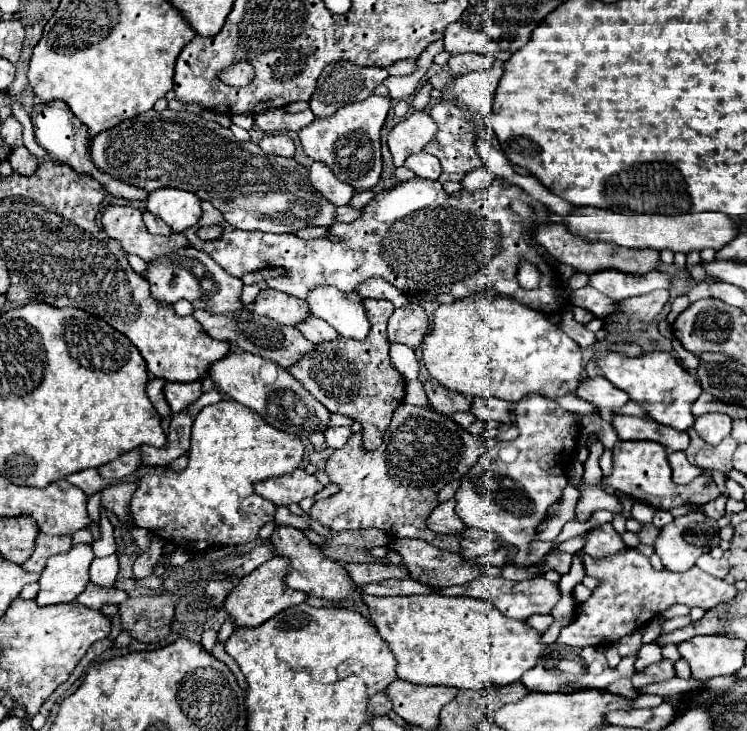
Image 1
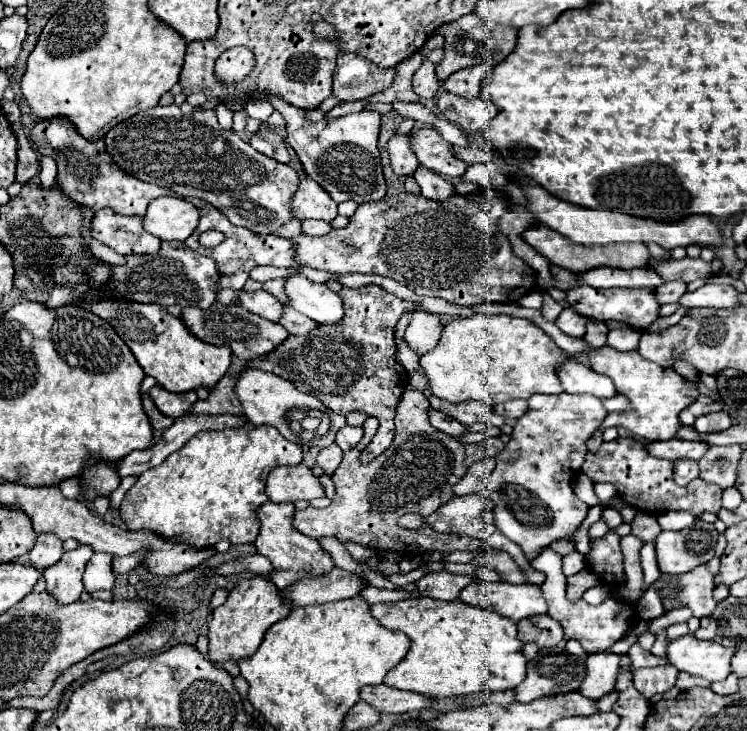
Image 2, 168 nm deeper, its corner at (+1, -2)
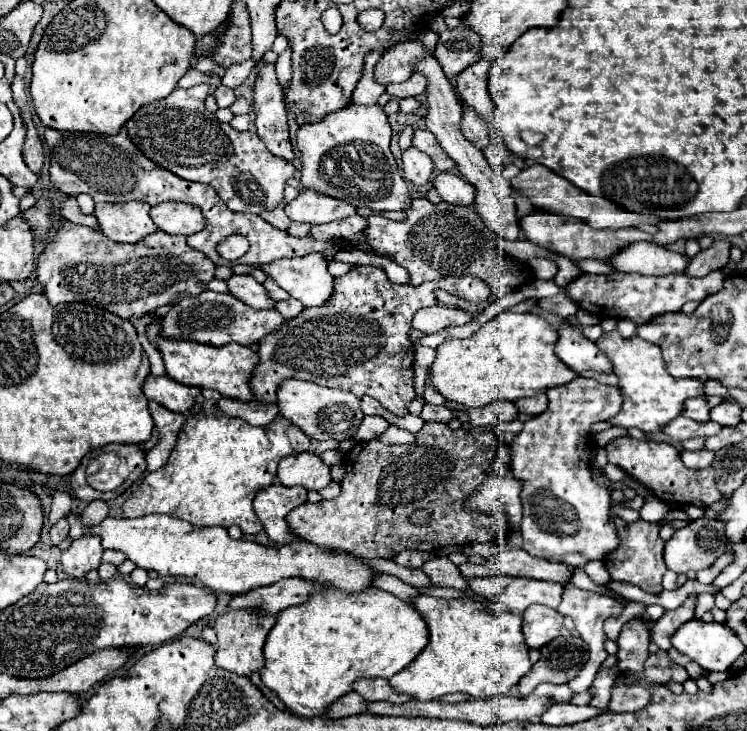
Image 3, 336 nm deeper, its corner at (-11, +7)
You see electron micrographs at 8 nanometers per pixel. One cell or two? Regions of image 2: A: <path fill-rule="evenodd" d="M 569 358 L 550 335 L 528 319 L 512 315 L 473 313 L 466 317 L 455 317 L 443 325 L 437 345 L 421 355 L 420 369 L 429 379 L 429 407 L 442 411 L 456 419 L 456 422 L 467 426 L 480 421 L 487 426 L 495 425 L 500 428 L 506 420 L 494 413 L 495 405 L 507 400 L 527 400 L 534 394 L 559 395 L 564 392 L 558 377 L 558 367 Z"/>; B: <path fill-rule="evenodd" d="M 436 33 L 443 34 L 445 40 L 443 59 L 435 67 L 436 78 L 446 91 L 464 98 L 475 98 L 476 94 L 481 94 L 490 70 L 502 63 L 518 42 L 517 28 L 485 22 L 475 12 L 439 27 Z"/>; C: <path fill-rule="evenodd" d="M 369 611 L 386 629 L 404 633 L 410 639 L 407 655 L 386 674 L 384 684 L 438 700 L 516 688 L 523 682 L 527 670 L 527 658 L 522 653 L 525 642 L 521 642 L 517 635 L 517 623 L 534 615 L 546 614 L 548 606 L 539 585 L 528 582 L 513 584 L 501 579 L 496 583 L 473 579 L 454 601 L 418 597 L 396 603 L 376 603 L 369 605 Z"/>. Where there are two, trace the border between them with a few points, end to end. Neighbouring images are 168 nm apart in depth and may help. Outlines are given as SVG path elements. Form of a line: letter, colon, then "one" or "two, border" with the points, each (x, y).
A: two, border (430, 393), (454, 403), (474, 400), (483, 402), (492, 408)
B: two, border (489, 70), (483, 62), (471, 64), (455, 70), (442, 83)
C: two, border (457, 599), (468, 604), (482, 606), (491, 612), (503, 614), (516, 624)

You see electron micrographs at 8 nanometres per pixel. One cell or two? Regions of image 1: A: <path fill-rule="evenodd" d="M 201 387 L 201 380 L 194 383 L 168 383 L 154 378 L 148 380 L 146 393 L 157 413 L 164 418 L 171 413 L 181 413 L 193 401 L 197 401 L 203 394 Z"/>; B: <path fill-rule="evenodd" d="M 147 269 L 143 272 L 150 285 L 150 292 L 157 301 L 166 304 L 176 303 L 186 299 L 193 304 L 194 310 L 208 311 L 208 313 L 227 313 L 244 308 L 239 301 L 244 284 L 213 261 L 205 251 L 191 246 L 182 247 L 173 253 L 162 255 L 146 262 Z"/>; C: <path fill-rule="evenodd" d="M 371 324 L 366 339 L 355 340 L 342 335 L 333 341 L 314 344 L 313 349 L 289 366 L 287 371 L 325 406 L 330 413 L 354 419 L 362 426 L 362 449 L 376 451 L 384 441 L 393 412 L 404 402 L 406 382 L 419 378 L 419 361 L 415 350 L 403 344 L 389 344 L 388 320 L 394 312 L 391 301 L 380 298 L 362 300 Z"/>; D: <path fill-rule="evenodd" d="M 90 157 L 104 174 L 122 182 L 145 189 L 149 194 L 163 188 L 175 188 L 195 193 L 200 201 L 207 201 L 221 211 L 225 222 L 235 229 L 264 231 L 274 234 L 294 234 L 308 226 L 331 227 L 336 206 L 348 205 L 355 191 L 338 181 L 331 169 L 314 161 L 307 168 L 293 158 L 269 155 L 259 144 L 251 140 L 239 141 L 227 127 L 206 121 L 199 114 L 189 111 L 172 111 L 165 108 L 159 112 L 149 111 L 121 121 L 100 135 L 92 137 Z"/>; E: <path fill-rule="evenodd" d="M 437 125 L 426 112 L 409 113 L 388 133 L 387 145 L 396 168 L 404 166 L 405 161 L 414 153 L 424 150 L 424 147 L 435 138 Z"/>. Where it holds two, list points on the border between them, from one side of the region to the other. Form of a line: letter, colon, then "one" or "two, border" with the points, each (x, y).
A: two, border (166, 382), (162, 387), (162, 394), (172, 412)
B: one
C: two, border (390, 344), (389, 358), (394, 368), (406, 381)
D: two, border (308, 170), (309, 183), (329, 203), (335, 206)
E: one

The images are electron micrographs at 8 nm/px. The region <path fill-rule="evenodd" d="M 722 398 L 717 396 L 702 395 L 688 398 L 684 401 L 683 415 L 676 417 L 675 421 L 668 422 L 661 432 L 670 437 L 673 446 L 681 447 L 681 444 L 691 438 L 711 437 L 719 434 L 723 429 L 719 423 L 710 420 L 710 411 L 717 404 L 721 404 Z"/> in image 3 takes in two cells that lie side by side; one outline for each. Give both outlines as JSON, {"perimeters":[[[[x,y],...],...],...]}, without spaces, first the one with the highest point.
{"perimeters":[[[[702,395],[688,398],[687,401],[684,401],[683,416],[691,418],[698,423],[709,422],[710,411],[721,402],[722,398],[717,396]]],[[[680,415],[680,417],[676,417],[675,421],[668,422],[667,426],[661,429],[661,432],[670,437],[673,446],[680,448],[681,444],[686,440],[697,436],[705,438],[716,436],[722,429],[723,427],[719,423],[712,420],[698,423],[691,418]]]]}

